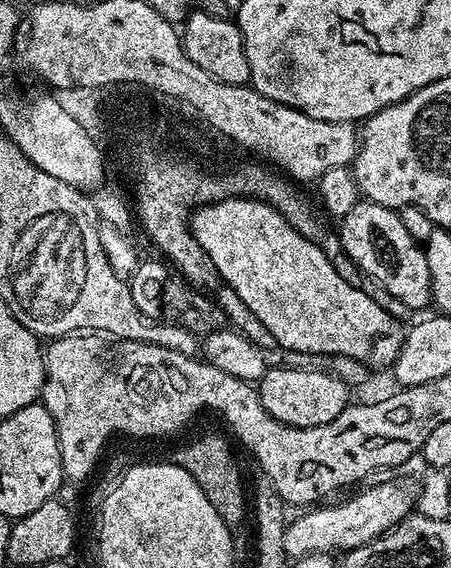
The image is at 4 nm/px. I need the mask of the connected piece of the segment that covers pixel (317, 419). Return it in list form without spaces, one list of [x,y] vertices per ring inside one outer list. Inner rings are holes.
[[[270,367],[264,373],[264,377],[258,380],[256,390],[266,412],[286,427],[328,425],[328,421],[336,421],[336,417],[340,417],[340,413],[344,413],[344,409],[351,406],[352,403],[352,398],[350,399],[351,388],[344,381],[340,381],[328,373],[316,373],[291,367]]]

